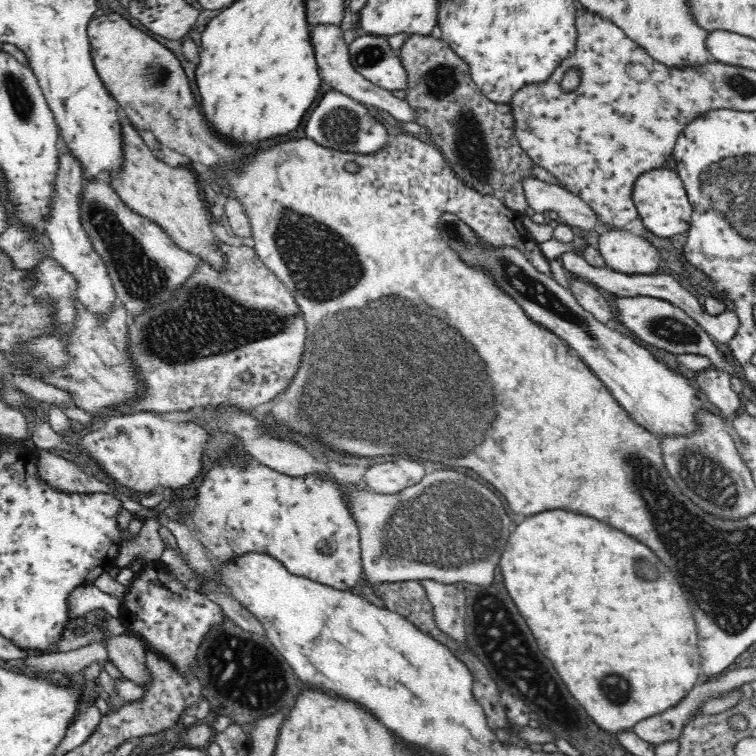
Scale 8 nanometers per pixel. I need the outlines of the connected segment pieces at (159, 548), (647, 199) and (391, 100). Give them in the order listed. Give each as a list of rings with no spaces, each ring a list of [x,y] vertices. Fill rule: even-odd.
[[[154,513],[140,530],[140,536],[134,538],[134,542],[123,542],[120,546],[118,556],[116,556],[115,567],[126,567],[129,560],[136,555],[140,555],[146,562],[158,561],[164,552],[165,542],[160,536],[160,528],[163,524],[160,523],[158,514]]]
[[[662,166],[642,174],[634,183],[632,200],[642,224],[657,238],[671,239],[690,228],[693,209],[682,181],[674,170]]]
[[[309,25],[308,27],[309,39],[315,54],[321,82],[325,82],[328,86],[332,86],[333,90],[338,90],[371,109],[383,108],[387,110],[396,120],[413,121],[417,114],[413,112],[407,102],[392,95],[389,90],[376,86],[353,67],[349,55],[349,45],[343,39],[343,31],[338,25]]]

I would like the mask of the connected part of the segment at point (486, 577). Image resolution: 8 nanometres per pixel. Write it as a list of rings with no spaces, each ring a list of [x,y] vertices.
[[[434,470],[432,473],[425,474],[425,477],[419,483],[406,487],[398,494],[372,494],[365,488],[360,488],[358,484],[349,485],[346,483],[339,483],[339,490],[341,490],[343,501],[358,527],[362,572],[364,573],[364,580],[369,584],[378,585],[382,584],[382,582],[412,580],[421,582],[424,579],[432,579],[442,581],[447,585],[452,585],[454,582],[470,582],[470,584],[476,584],[476,586],[482,586],[482,588],[492,586],[494,572],[498,568],[498,558],[500,558],[502,550],[506,550],[506,538],[508,538],[506,532],[512,532],[512,530],[510,530],[510,518],[508,518],[502,502],[498,500],[498,496],[495,493],[492,494],[490,492],[489,487],[486,487],[484,483],[480,483],[471,477],[465,476],[464,473],[458,473],[454,470]]]

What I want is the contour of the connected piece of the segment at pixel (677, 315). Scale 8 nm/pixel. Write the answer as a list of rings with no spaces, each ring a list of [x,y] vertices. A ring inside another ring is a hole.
[[[634,296],[634,298],[617,298],[616,310],[618,310],[618,322],[624,323],[630,330],[633,330],[642,340],[658,348],[676,353],[676,354],[705,354],[712,359],[712,365],[715,368],[723,368],[730,376],[742,376],[742,372],[734,367],[730,367],[724,362],[724,357],[714,345],[713,338],[699,326],[698,321],[694,320],[687,312],[680,307],[650,296]]]

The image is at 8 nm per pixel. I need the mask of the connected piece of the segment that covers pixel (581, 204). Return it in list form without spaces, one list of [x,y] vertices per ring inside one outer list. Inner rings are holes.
[[[526,178],[524,192],[528,208],[542,214],[548,210],[554,211],[579,236],[589,232],[602,233],[618,229],[614,225],[601,224],[598,214],[585,201],[564,187],[538,178]]]

